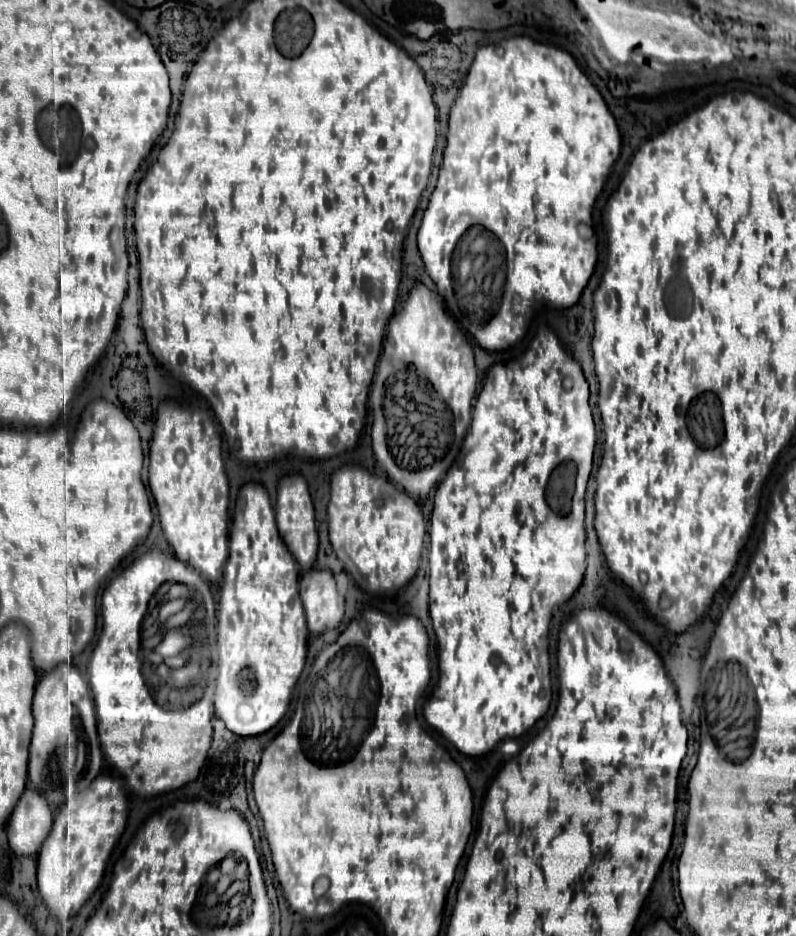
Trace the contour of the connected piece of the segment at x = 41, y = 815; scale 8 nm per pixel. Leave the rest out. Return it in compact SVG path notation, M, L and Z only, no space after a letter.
M27 788L7 822L9 846L17 856L35 856L53 824L53 810L41 802L41 794Z

